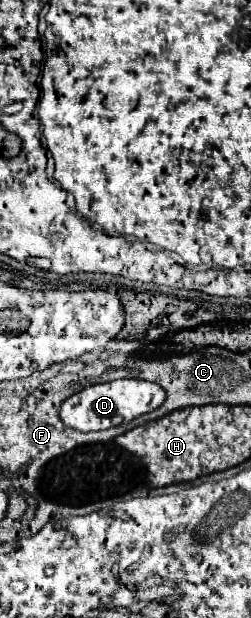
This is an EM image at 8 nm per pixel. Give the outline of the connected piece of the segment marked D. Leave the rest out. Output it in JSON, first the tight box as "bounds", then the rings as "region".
{"bounds":[60,378,164,432],"region":[[[136,378],[126,380],[112,380],[104,384],[92,384],[70,398],[66,398],[60,406],[60,420],[64,426],[74,428],[78,432],[94,432],[94,430],[106,430],[118,424],[126,424],[132,418],[152,412],[164,402],[164,390],[154,382],[144,382]]]}

